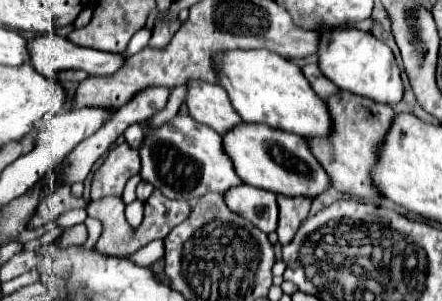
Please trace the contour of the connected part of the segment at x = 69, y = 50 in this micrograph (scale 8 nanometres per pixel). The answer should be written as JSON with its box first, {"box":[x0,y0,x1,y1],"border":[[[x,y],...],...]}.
{"box":[27,34,125,80],"border":[[[41,34],[41,36],[31,38],[27,42],[27,52],[29,52],[29,64],[39,74],[43,74],[45,78],[51,78],[51,80],[63,70],[85,70],[91,76],[105,76],[105,74],[113,74],[113,70],[119,70],[125,64],[125,58],[121,54],[105,54],[99,50],[81,48],[81,46],[75,46],[73,42],[69,42],[67,38],[61,38],[59,34]]]}

